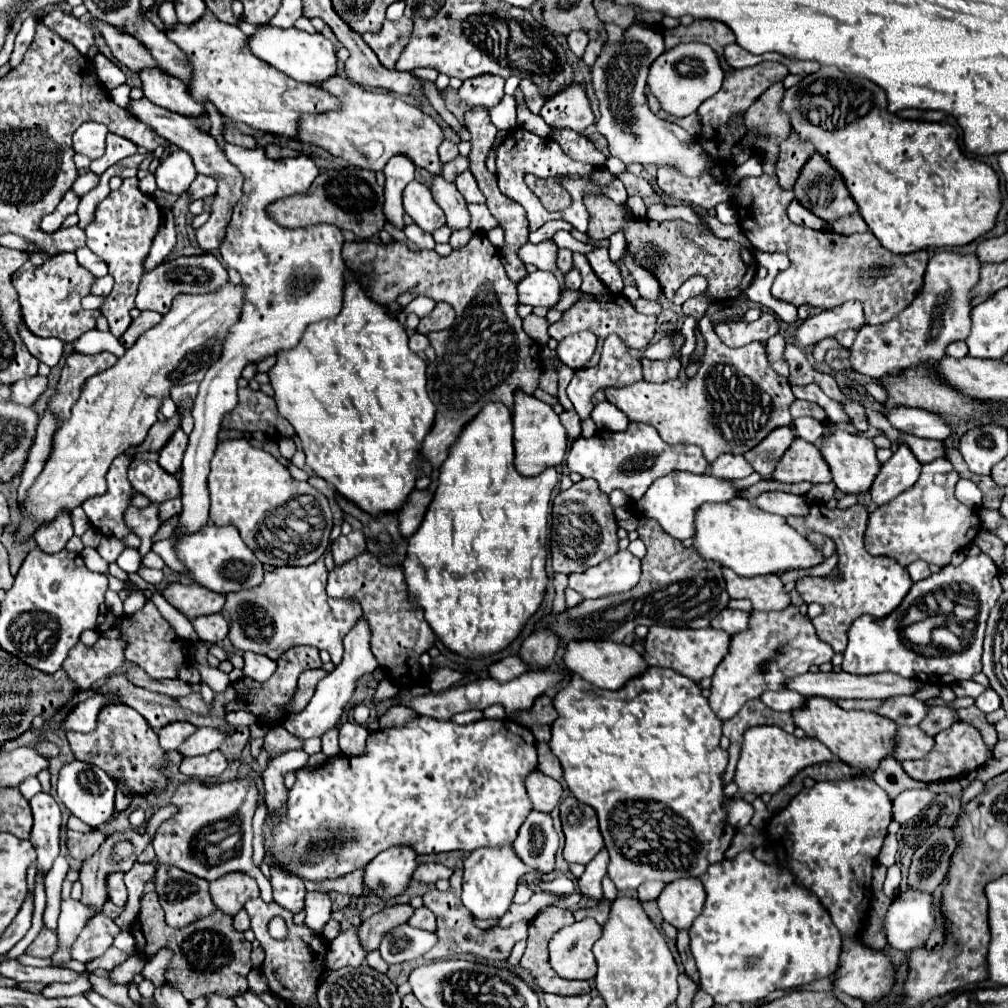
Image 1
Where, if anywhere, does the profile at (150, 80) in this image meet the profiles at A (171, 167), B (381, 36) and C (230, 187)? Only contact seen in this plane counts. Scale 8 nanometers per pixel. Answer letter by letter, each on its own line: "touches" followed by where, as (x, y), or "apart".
A: apart
B: apart
C: touches (163, 107)

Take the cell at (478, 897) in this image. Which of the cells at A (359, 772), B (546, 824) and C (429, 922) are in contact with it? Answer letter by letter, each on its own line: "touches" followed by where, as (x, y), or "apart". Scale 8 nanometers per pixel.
A: touches (488, 847)
B: touches (519, 858)
C: apart

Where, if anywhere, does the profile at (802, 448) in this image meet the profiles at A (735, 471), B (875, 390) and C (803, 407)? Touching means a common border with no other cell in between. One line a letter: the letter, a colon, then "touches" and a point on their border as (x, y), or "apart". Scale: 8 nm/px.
A: apart
B: apart
C: apart

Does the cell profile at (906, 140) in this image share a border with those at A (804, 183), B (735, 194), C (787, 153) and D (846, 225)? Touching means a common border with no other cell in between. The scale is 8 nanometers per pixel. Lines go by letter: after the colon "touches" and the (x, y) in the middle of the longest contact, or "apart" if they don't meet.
A: touches (841, 177)
B: touches (893, 251)
C: touches (804, 140)
D: touches (863, 219)

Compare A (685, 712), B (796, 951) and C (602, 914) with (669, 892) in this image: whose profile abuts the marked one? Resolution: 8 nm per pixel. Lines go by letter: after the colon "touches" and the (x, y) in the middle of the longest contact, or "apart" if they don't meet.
A: touches (682, 877)
B: touches (703, 902)
C: apart

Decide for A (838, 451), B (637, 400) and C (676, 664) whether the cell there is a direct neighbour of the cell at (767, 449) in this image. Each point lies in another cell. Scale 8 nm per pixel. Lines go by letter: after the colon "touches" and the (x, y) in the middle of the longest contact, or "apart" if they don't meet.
A: apart
B: touches (766, 435)
C: apart

